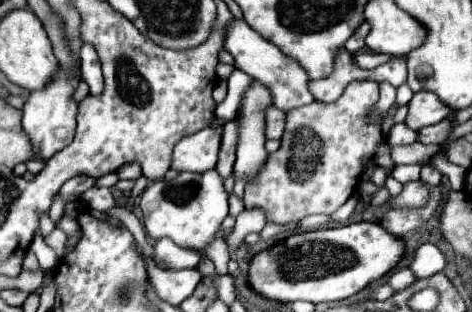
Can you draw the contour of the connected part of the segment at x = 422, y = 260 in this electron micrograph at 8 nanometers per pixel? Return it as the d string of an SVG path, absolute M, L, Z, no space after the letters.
M422 244L416 250L416 256L410 264L410 270L416 274L416 278L430 278L430 276L442 272L444 264L446 264L446 260L434 244Z

